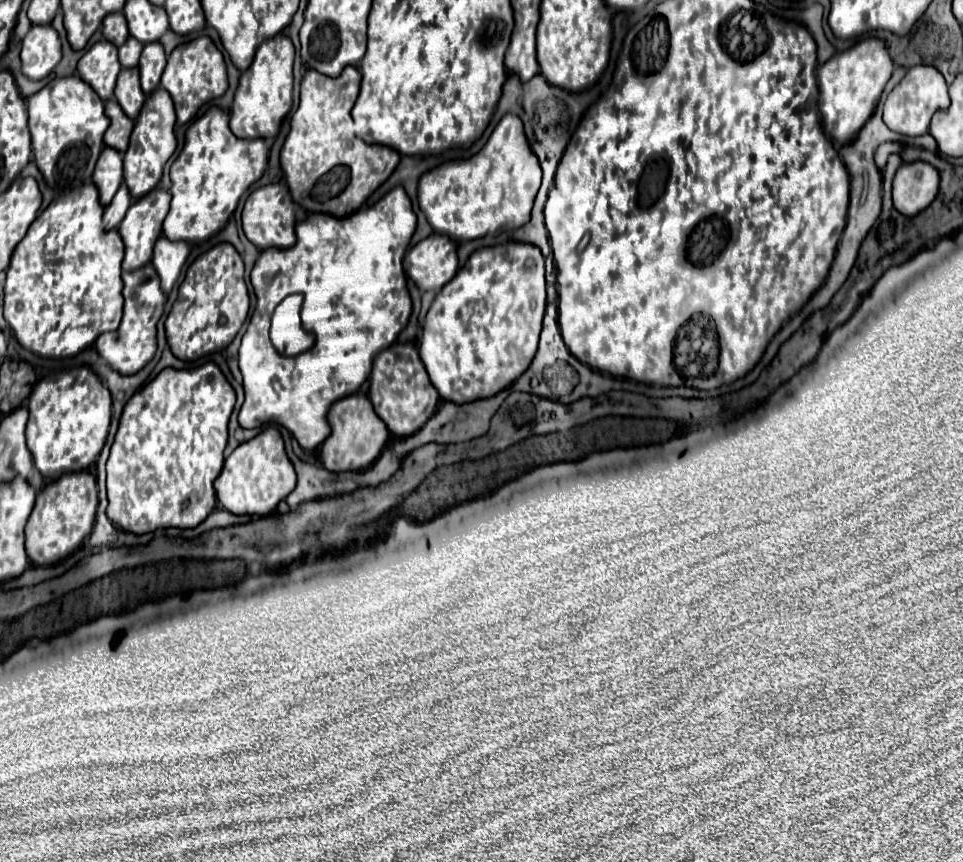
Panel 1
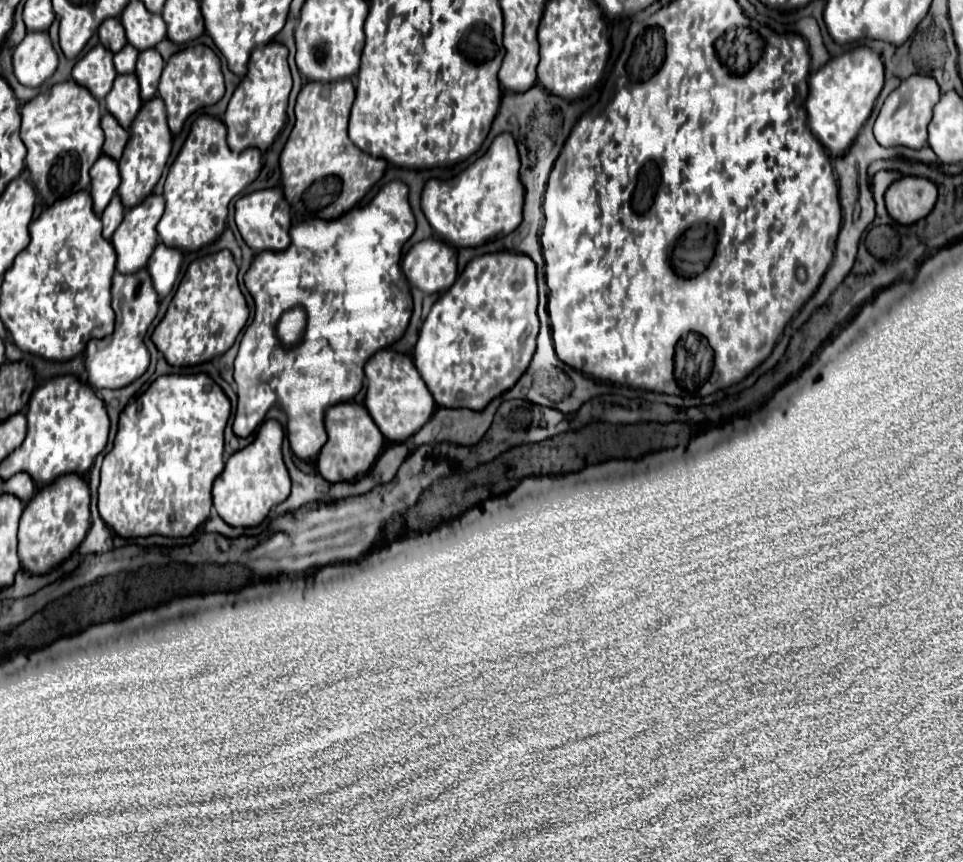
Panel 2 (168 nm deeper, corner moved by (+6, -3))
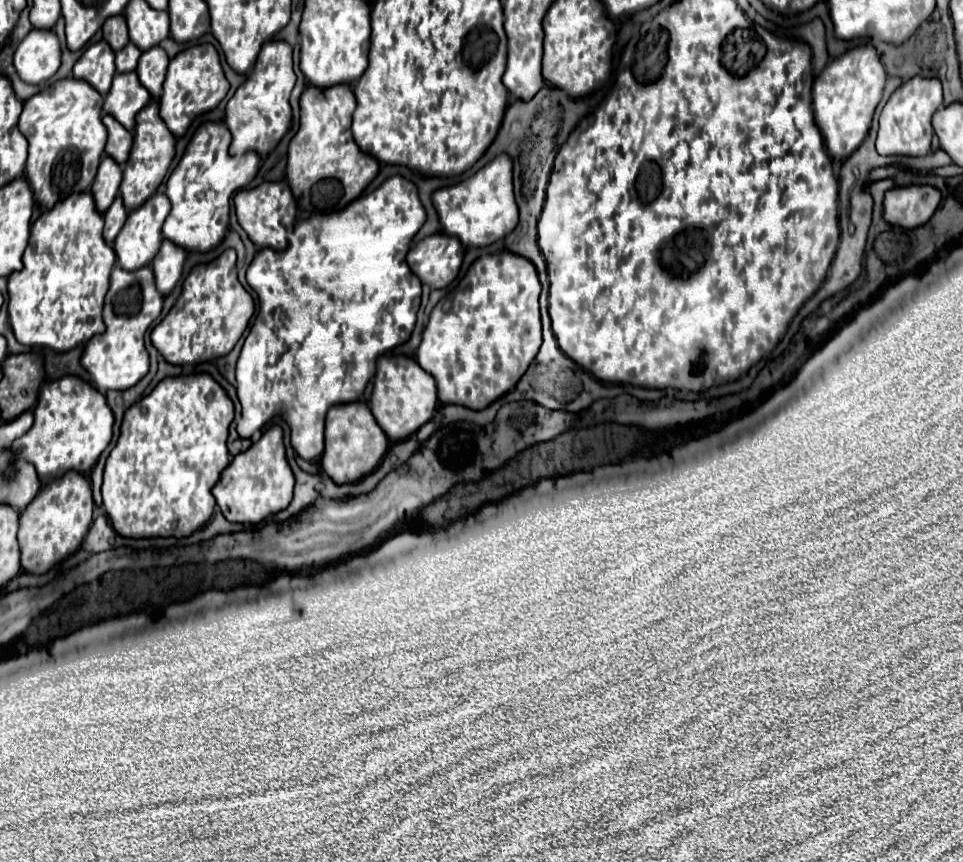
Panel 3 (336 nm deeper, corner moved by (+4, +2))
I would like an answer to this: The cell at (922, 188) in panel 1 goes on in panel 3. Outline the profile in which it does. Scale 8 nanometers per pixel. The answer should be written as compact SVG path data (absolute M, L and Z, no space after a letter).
M932 186L892 188L884 198L884 220L902 228L926 224L940 204L940 192Z

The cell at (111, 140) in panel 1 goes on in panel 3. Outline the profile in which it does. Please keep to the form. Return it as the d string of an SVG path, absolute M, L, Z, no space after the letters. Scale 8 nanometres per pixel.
M108 114L102 118L102 122L104 122L106 130L108 130L106 154L112 156L122 166L128 160L128 154L130 154L130 148L132 148L132 134Z

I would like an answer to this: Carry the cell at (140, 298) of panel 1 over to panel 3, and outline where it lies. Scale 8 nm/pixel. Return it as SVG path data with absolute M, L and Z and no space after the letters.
M114 266L110 274L110 290L104 300L102 320L106 332L94 336L82 354L80 364L90 372L94 386L100 392L128 390L148 374L148 352L144 348L144 334L148 326L162 312L162 294L156 290L150 266L128 272Z

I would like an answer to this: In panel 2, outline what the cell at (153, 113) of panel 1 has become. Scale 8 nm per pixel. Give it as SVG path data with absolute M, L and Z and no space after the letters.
M154 97L140 107L136 119L132 121L130 139L126 143L122 159L118 161L120 163L120 177L122 177L118 193L120 193L122 205L126 209L138 205L142 199L146 199L152 193L154 185L158 183L158 179L164 171L170 149L172 149L172 133L168 129L166 107L164 107L164 101L160 97Z

